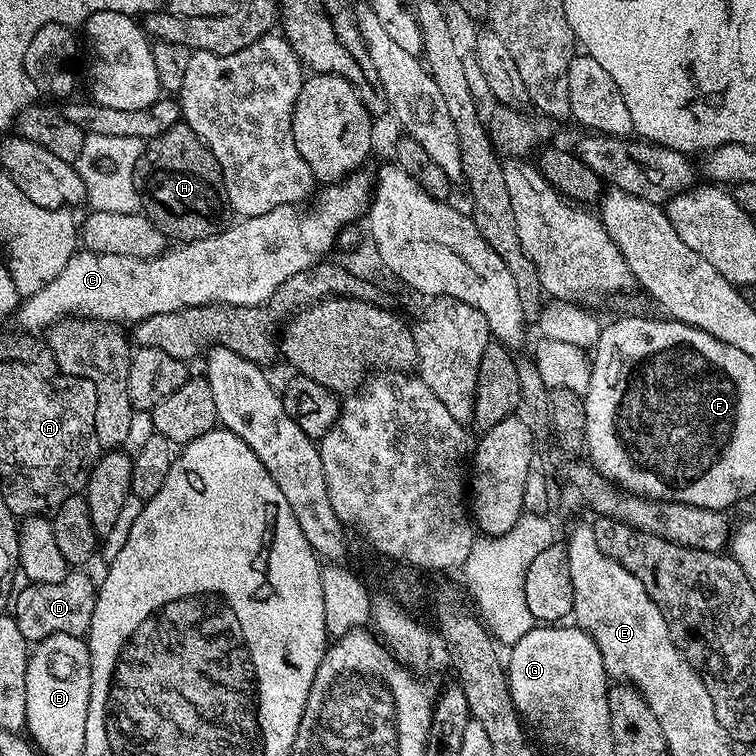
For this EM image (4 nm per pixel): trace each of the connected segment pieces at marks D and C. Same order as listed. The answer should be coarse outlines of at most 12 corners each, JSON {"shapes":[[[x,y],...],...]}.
{"shapes":[[[84,570],[28,584],[14,617],[29,642],[84,636],[97,581]],[[353,170],[295,204],[160,256],[77,251],[19,305],[139,322],[258,307],[368,211]]]}

